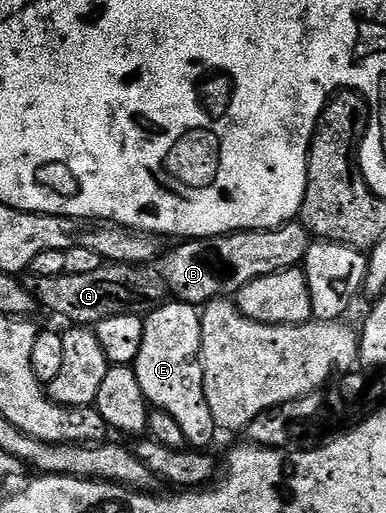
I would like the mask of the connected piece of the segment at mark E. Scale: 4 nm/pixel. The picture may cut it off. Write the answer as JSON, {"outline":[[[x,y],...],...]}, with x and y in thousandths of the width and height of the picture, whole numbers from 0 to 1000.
{"outline":[[[435,587],[427,598],[394,606],[370,624],[373,647],[363,678],[337,723],[350,752],[373,778],[383,776],[407,801],[425,801],[477,836],[490,850],[518,856],[554,840],[526,784],[497,772],[497,747],[487,741],[487,706],[500,706],[518,667],[518,626],[505,596],[487,591]]]}

